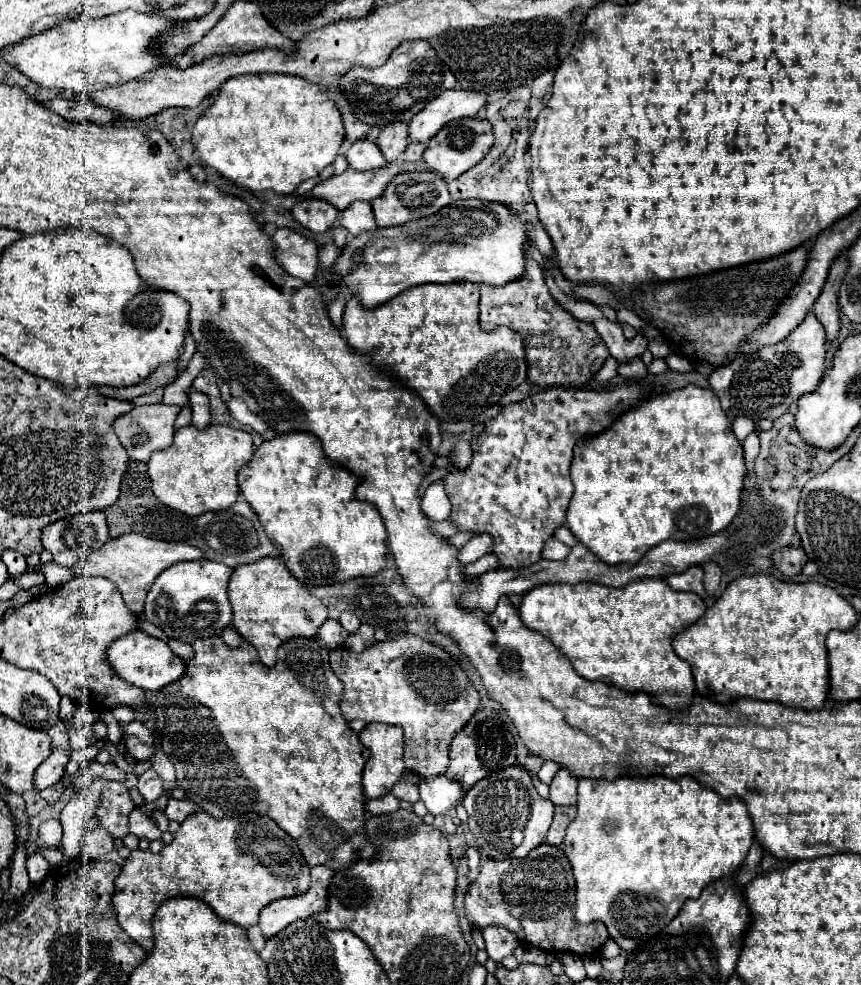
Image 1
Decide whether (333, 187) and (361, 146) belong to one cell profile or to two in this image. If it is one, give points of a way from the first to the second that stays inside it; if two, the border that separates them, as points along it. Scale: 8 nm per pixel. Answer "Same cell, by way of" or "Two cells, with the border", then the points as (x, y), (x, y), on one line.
Two cells, with the border (349, 167), (352, 168), (352, 170), (363, 172), (366, 170), (375, 170), (376, 168), (383, 168), (384, 166), (387, 166), (387, 163)

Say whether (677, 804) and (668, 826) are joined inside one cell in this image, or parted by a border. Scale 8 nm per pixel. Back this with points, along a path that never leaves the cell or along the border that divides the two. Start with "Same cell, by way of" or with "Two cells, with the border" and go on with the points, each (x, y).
Same cell, by way of (668, 814)

